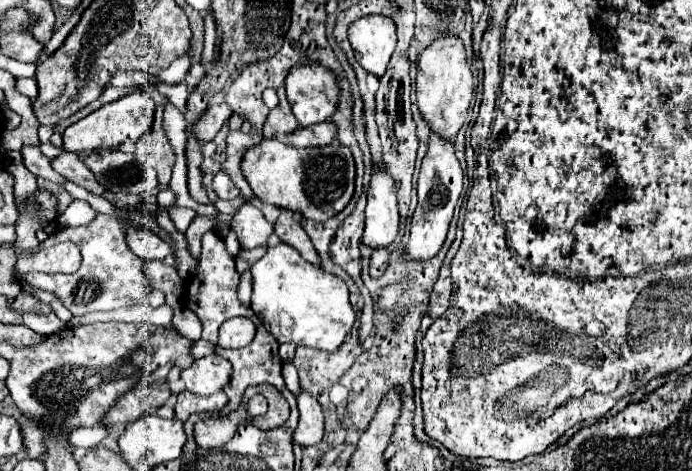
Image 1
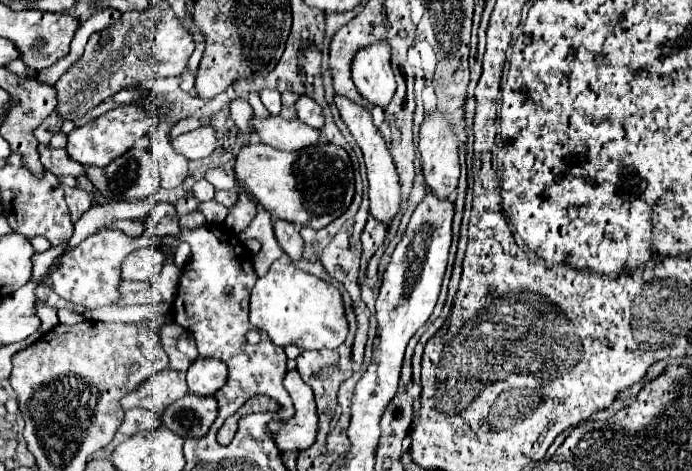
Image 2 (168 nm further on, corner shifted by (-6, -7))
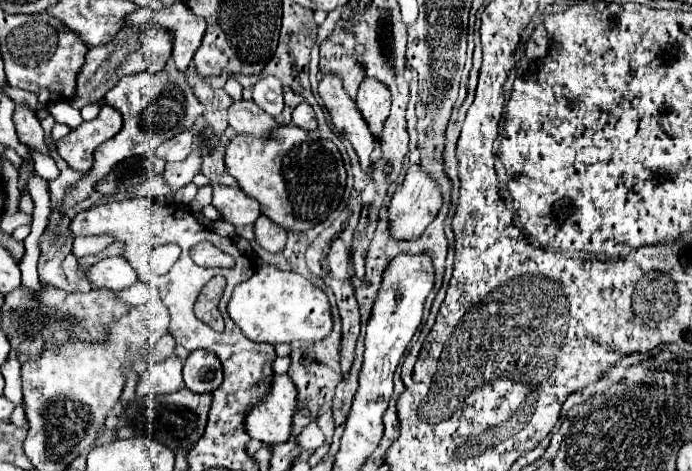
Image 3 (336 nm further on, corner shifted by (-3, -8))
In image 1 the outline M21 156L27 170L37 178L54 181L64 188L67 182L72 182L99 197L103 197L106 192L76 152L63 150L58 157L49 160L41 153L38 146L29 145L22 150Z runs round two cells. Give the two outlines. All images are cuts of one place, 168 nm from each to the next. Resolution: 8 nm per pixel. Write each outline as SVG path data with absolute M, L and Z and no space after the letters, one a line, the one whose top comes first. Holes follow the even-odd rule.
M25 146L21 156L27 170L31 171L37 178L41 177L46 181L54 181L54 183L65 188L68 182L67 178L62 177L60 173L57 173L57 170L52 169L51 160L41 153L38 146Z
M64 151L55 159L51 160L52 169L57 170L68 182L75 183L78 187L84 187L87 191L103 197L105 188L98 183L93 173L84 165L82 158L76 152Z

